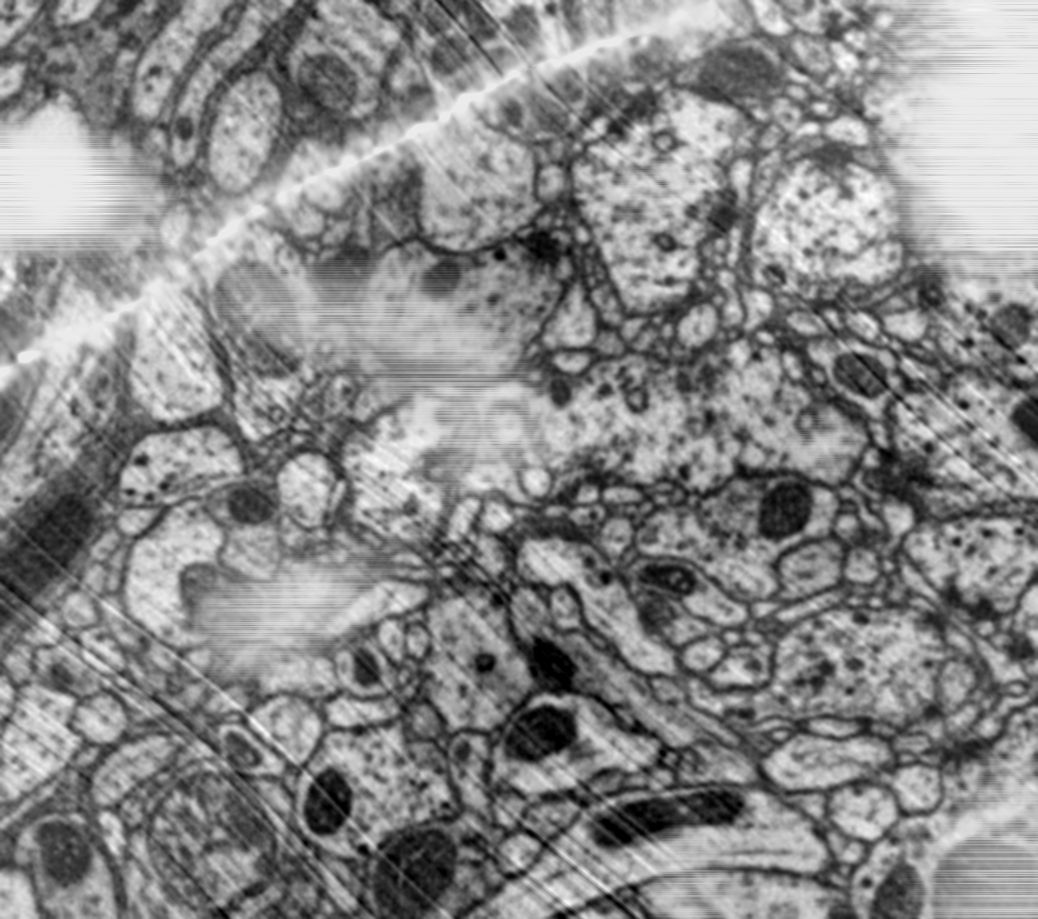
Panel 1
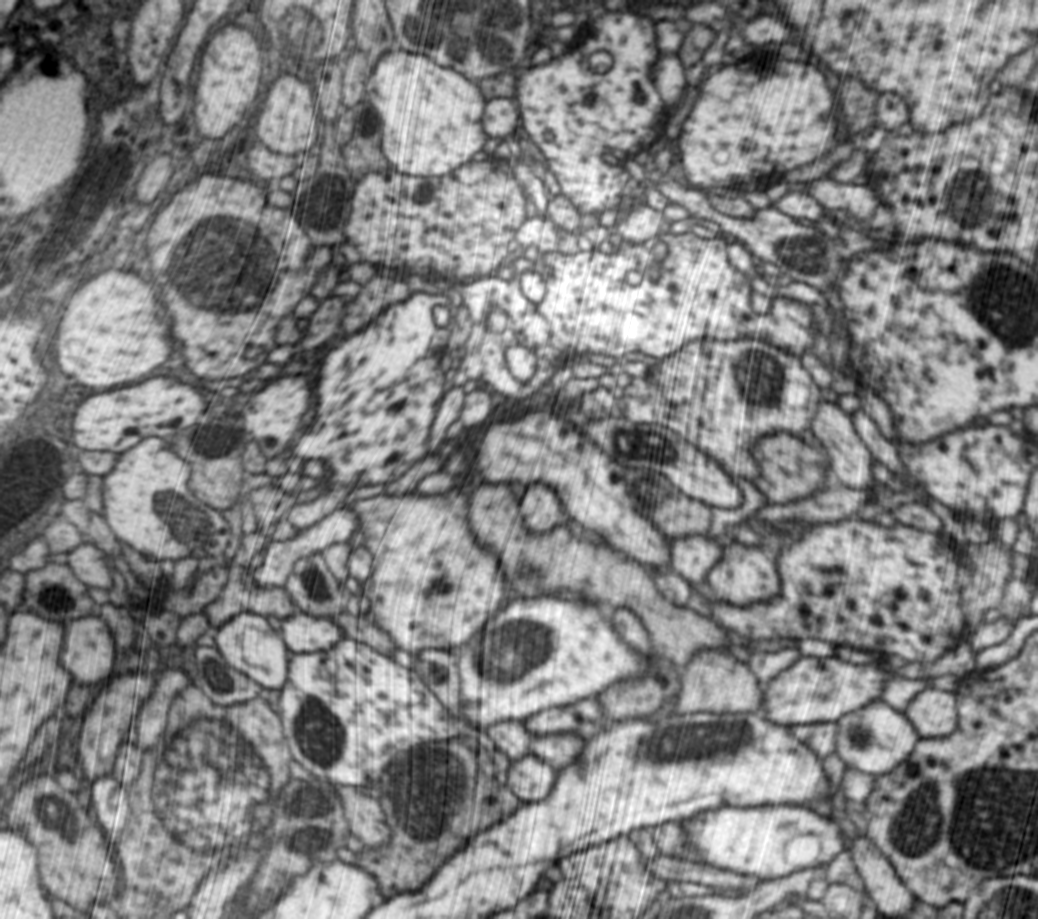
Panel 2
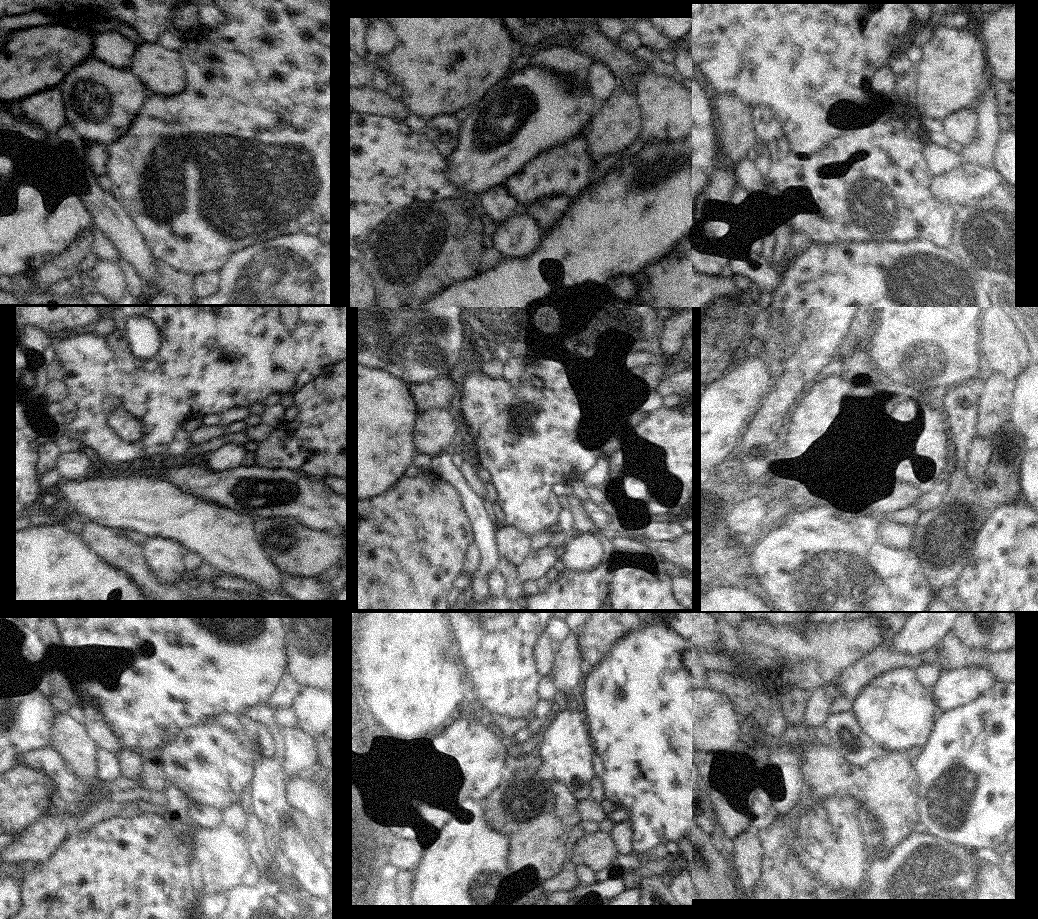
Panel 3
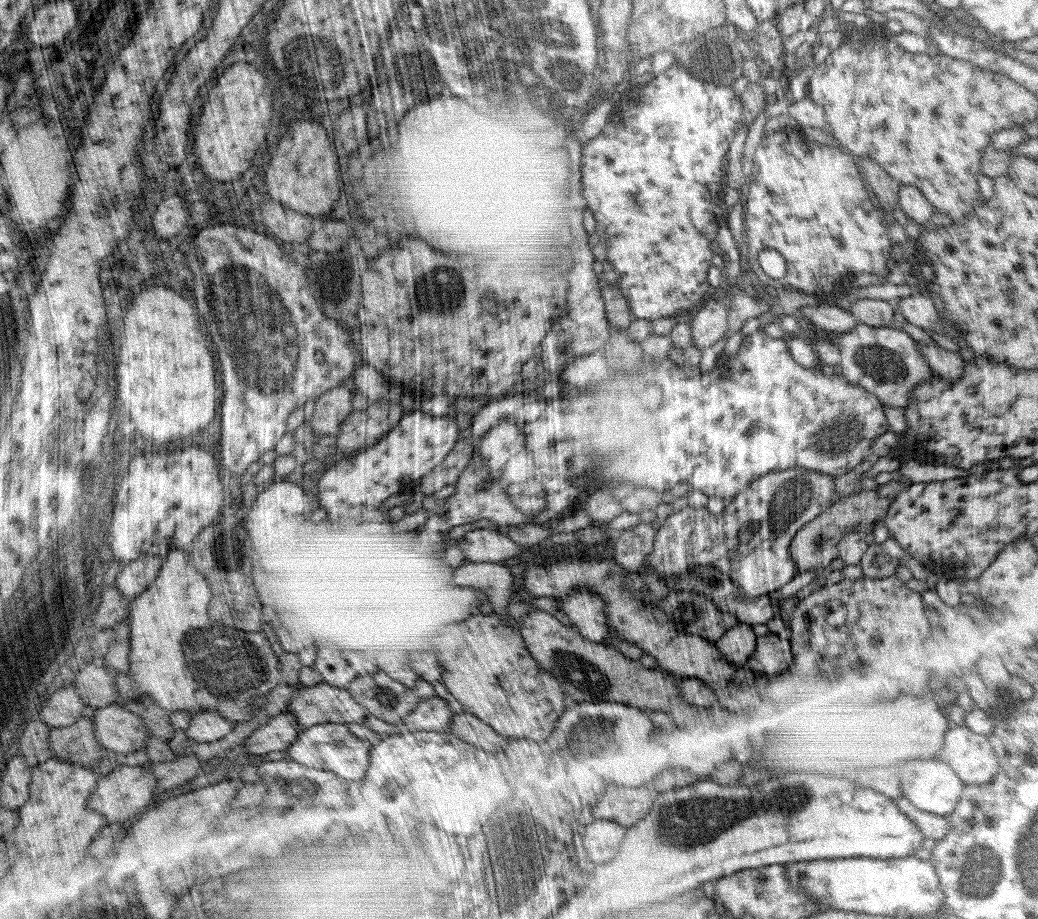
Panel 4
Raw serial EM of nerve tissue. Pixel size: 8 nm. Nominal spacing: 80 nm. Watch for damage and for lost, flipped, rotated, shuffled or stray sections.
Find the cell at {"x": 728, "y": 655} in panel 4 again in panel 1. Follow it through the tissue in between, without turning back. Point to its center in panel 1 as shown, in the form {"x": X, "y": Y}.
{"x": 701, "y": 656}

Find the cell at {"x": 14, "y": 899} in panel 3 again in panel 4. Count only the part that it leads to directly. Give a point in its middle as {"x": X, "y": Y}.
{"x": 773, "y": 655}

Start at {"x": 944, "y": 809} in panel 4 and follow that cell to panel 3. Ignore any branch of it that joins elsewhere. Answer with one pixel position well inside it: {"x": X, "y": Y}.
{"x": 100, "y": 99}

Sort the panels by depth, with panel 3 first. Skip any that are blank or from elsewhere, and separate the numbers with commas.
3, 2, 1, 4

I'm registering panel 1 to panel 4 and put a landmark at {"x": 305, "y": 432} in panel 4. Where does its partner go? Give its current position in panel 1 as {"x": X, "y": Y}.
{"x": 324, "y": 412}

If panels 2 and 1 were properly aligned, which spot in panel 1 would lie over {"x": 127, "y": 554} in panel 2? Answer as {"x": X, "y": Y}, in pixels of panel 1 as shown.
{"x": 137, "y": 631}

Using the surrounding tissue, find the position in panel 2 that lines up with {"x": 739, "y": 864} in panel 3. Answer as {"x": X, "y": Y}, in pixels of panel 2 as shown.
{"x": 99, "y": 819}

